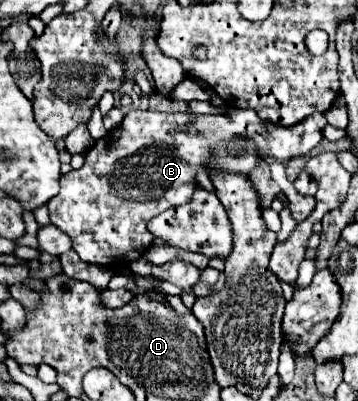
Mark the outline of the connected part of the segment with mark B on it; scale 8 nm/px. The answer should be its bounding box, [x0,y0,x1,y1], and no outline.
[47,107,327,269]

